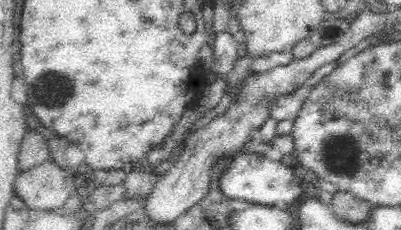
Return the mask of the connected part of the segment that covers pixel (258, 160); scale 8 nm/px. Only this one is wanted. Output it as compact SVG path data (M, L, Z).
M244 152L236 154L229 170L223 172L219 185L228 198L241 198L241 200L249 200L253 204L267 204L270 207L275 207L275 204L281 204L281 202L285 202L285 204L300 202L299 198L306 189L303 178L297 177L289 166L275 161L271 154Z

